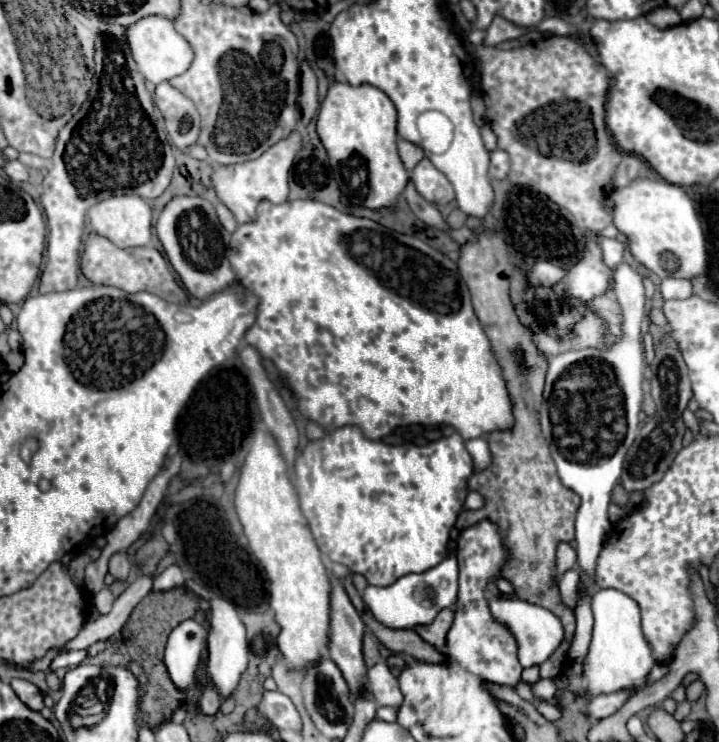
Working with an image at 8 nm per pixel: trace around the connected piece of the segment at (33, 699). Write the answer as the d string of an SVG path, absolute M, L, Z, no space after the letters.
M13 679L11 681L11 687L13 687L13 691L17 693L17 697L27 705L27 707L31 707L31 709L35 709L35 711L41 711L45 705L43 705L43 693L33 685L33 683L29 683L29 681L25 681L25 679Z

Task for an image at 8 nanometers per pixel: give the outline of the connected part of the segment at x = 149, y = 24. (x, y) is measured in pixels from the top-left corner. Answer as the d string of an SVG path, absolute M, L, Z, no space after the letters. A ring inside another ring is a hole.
M147 15L143 19L139 19L137 23L127 27L127 45L129 51L135 59L135 65L139 69L139 73L151 81L151 83L159 83L159 81L169 81L171 77L177 77L179 73L185 73L193 61L193 49L191 45L185 41L185 37L181 37L171 19L161 17L161 15Z

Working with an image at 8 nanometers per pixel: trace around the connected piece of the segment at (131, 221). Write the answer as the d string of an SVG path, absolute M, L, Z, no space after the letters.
M115 195L109 199L99 201L93 205L87 213L89 225L99 235L107 237L111 243L119 247L135 247L135 245L147 245L151 241L151 207L145 199L137 195Z

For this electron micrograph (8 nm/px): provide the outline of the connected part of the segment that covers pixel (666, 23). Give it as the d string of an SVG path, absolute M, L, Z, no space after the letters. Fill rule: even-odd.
M659 7L659 9L655 9L655 11L651 11L647 15L647 21L653 23L655 27L659 27L659 29L667 29L667 27L679 25L681 23L681 17L679 17L677 11L673 11L669 7Z

